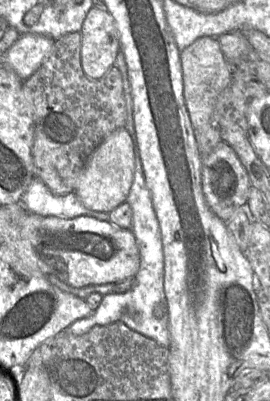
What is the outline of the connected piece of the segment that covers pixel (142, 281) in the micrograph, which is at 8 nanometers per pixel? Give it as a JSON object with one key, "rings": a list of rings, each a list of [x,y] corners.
{"rings":[[[117,55],[116,59],[114,66],[119,69],[123,81],[123,94],[127,115],[125,128],[132,138],[134,148],[134,177],[126,202],[130,205],[132,210],[132,232],[139,248],[140,267],[134,276],[135,285],[131,290],[125,293],[112,292],[104,295],[101,304],[92,315],[76,320],[67,328],[67,331],[72,335],[80,336],[86,334],[95,326],[123,322],[130,329],[136,330],[155,340],[159,345],[168,348],[170,345],[169,316],[164,292],[164,254],[161,230],[144,178],[140,150],[134,127],[134,110],[132,95],[131,92],[129,92],[129,78],[126,68],[123,65],[123,56]]]}

